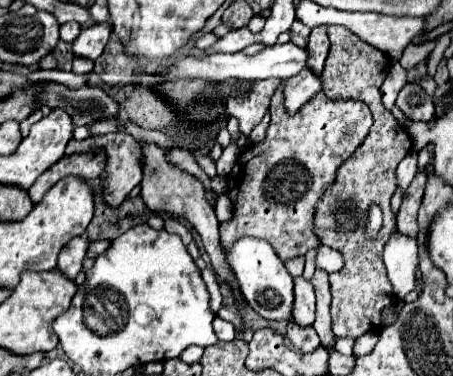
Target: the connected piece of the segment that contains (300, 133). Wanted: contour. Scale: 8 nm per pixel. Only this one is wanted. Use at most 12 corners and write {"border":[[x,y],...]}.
{"border":[[311,97],[225,177],[221,245],[279,259],[319,241],[311,215],[371,129],[363,101]]}

